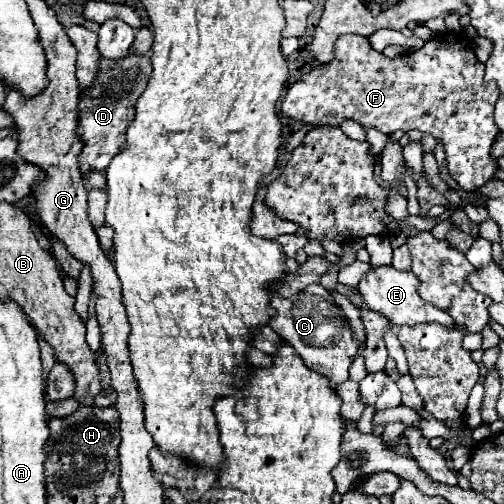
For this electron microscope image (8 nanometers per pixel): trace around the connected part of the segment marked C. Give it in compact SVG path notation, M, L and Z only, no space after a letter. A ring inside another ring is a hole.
M308 286L304 292L292 298L274 296L272 308L276 308L278 314L270 326L294 346L294 350L308 364L308 368L314 368L316 372L330 378L334 386L348 380L348 368L352 358L356 356L358 344L352 340L350 324L344 318L342 308L334 302L334 296L324 286Z

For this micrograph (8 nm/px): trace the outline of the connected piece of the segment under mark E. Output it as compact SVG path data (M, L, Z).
M378 266L374 270L370 270L358 284L358 290L362 292L366 304L370 310L376 310L380 314L384 314L388 320L392 320L392 324L396 326L402 326L402 324L408 324L408 326L416 326L416 324L442 324L444 328L454 328L454 322L452 322L452 316L428 302L424 302L418 294L418 286L420 286L420 280L412 274L412 272L400 272L392 266Z

